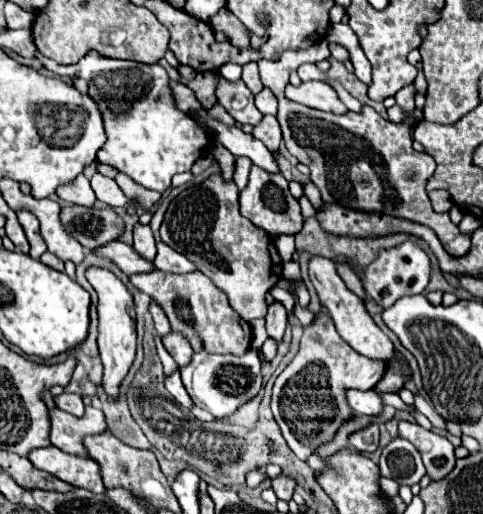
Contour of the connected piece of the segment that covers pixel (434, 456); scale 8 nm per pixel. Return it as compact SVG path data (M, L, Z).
M407 420L399 422L399 438L409 440L421 452L431 480L441 480L453 470L455 454L453 444L447 438L441 438L431 430L425 430L423 426Z

